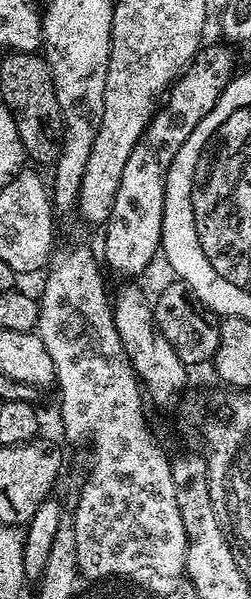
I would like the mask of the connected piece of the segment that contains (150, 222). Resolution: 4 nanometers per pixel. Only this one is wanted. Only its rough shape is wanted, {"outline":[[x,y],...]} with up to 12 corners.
{"outline":[[202,46],[139,137],[104,224],[105,259],[141,275],[161,251],[175,153],[235,74]]}

